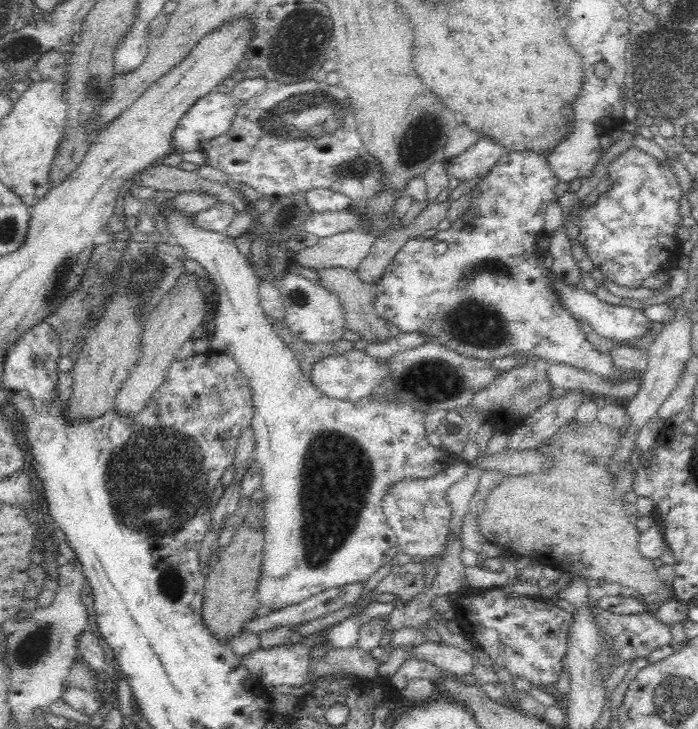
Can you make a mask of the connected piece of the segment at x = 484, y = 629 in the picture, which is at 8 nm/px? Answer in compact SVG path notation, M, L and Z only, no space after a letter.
M501 587L462 590L454 601L456 621L465 637L481 644L493 662L504 666L538 688L548 688L558 680L562 656L566 654L571 611L563 604L539 597L507 599Z

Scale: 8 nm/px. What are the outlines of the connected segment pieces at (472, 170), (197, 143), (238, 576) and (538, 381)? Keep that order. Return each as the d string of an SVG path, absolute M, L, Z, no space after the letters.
M481 136L462 154L450 157L445 170L448 176L468 181L474 176L485 177L496 161L505 153L506 147L496 143L490 136Z
M210 91L188 108L174 126L172 143L180 152L201 150L201 142L230 130L236 105L230 94Z
M243 522L237 526L230 544L221 548L221 554L215 566L206 569L205 598L202 618L208 629L222 643L226 638L243 630L243 622L254 617L254 611L261 607L256 599L256 581L259 579L263 561L265 530L253 528Z
M536 354L516 355L514 358L524 358L524 362L508 371L501 371L486 386L476 389L470 397L468 406L478 415L480 422L489 424L493 432L504 433L518 427L528 416L540 406L555 400L554 385L548 379L548 364L544 357Z

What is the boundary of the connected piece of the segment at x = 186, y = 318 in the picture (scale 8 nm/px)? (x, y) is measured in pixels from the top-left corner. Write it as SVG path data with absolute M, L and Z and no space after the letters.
M182 272L176 284L145 318L139 338L139 355L120 385L112 408L121 416L136 416L146 408L152 394L164 382L170 363L176 359L179 348L191 338L194 328L201 324L204 318L204 299L194 278L196 275Z

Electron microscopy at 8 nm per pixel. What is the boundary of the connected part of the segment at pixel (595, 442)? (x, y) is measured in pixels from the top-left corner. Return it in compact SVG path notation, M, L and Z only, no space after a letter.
M597 420L596 422L592 422L592 424L588 424L588 426L577 426L574 422L564 424L564 426L562 426L556 434L553 434L549 439L542 442L542 444L536 446L536 449L542 451L542 453L550 455L550 457L555 460L553 468L550 468L545 472L528 474L522 478L506 478L506 480L504 480L492 492L484 512L482 512L482 514L480 514L480 518L478 518L480 533L487 539L488 543L502 545L506 552L510 552L511 554L519 557L530 556L542 566L548 565L551 568L557 569L559 572L566 571L574 575L584 575L589 579L595 579L599 582L604 581L621 584L625 590L632 590L638 599L650 608L656 610L662 605L666 605L669 601L673 601L673 586L666 585L666 583L662 581L662 577L660 577L660 573L658 573L658 567L656 567L656 564L654 564L652 559L646 558L644 554L640 552L640 532L636 526L629 521L629 513L632 509L627 507L623 498L624 494L626 494L630 488L633 488L635 474L632 474L630 462L628 462L629 466L625 469L625 472L622 475L619 475L616 479L612 479L612 477L610 477L610 473L608 473L608 463L610 463L610 458L612 458L611 454L614 447L618 444L619 433L620 431L612 430L611 428L600 424Z

